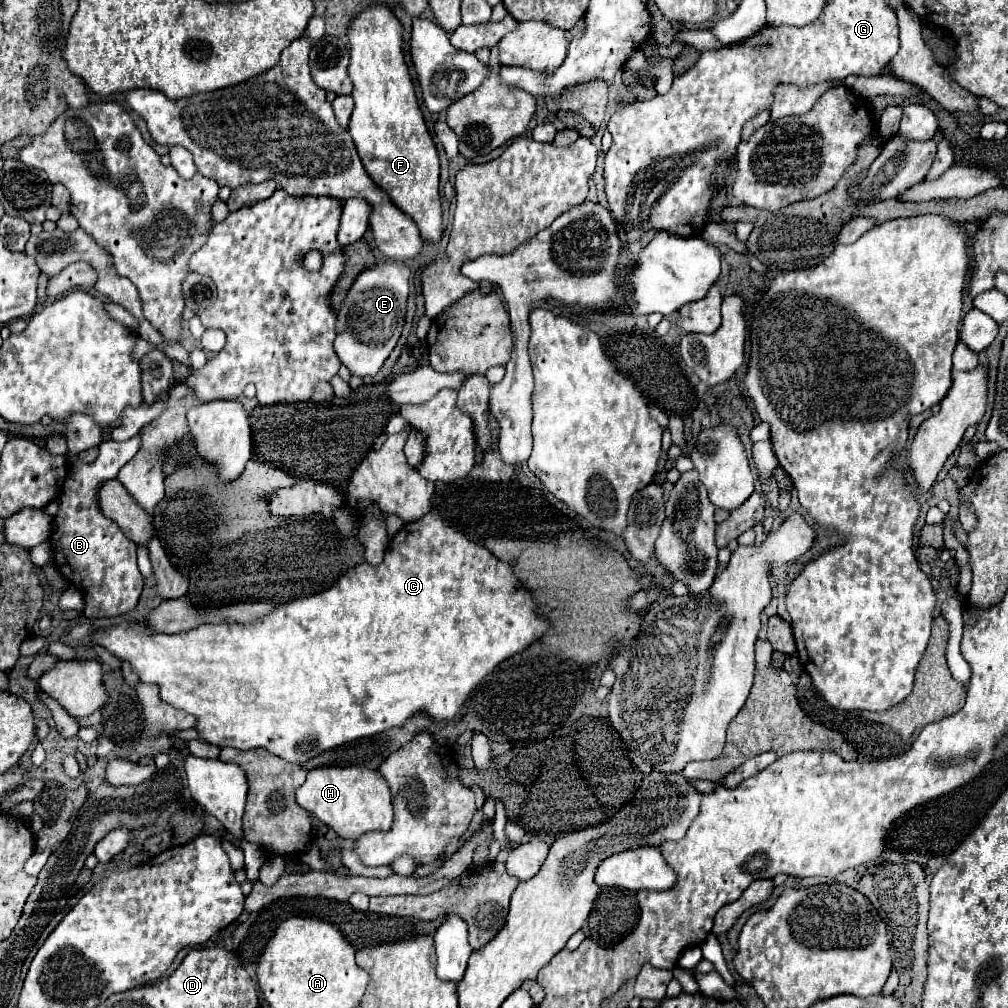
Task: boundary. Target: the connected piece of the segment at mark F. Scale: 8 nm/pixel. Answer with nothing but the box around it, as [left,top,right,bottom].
[348,6,444,242]

